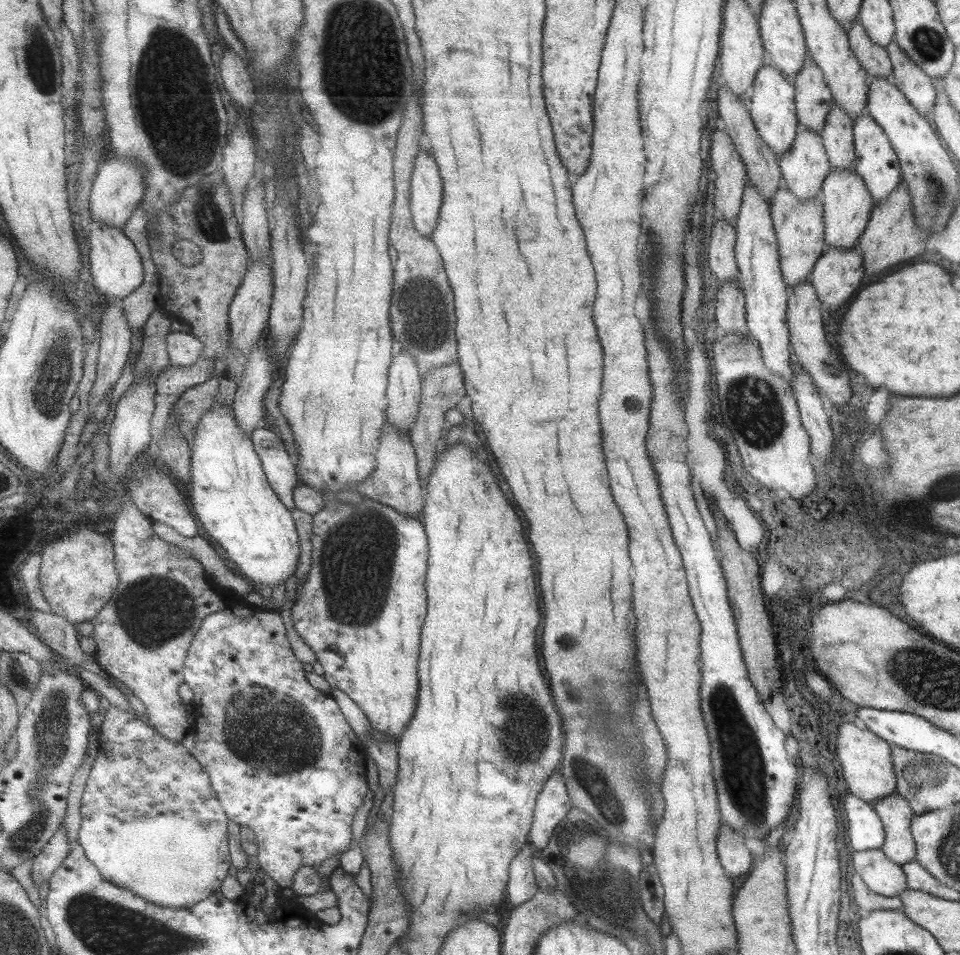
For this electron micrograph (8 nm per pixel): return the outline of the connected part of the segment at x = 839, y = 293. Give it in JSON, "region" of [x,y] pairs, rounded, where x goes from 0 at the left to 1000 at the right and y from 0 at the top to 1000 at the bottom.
{"region":[[[869,258],[861,260],[859,266],[850,273],[847,286],[844,289],[844,295],[848,299],[854,316],[869,327],[873,325],[879,316],[883,316],[896,302],[898,291],[902,286],[900,281],[900,270],[897,264],[892,264],[892,258],[889,260],[869,260]]]}

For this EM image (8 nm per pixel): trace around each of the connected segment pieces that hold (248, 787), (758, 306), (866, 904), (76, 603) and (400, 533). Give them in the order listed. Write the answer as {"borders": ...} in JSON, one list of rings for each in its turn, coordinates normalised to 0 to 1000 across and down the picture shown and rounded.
{"borders":[[[[226,614],[226,616],[238,631],[233,639],[219,643],[215,647],[202,669],[197,688],[194,690],[194,715],[202,720],[205,730],[200,742],[204,750],[202,762],[191,778],[213,800],[215,808],[221,813],[223,825],[225,825],[240,857],[251,864],[260,865],[267,870],[272,886],[269,898],[273,909],[290,924],[293,930],[304,929],[308,924],[310,912],[315,909],[333,907],[338,901],[342,901],[346,896],[356,901],[358,893],[369,884],[369,882],[367,883],[369,859],[371,859],[371,852],[375,850],[375,846],[379,844],[383,827],[385,827],[383,821],[384,790],[381,777],[371,768],[348,728],[341,727],[323,714],[319,694],[308,687],[304,672],[300,668],[300,658],[298,658],[296,645],[289,639],[278,639],[259,632],[254,629],[255,624],[248,620],[233,617],[230,614]]],[[[780,190],[775,197],[773,216],[771,216],[765,236],[768,241],[766,270],[772,284],[769,287],[769,295],[775,304],[780,350],[792,360],[798,385],[824,402],[829,393],[827,393],[827,386],[825,386],[825,379],[828,374],[825,371],[823,345],[821,345],[821,338],[819,338],[821,299],[819,299],[813,281],[811,258],[801,213],[796,209],[796,205]]],[[[888,912],[888,934],[890,942],[896,949],[897,956],[906,956],[908,953],[939,953],[940,941],[936,938],[919,938],[904,930],[898,918]]],[[[84,551],[79,557],[64,562],[46,575],[46,591],[43,597],[43,608],[49,628],[63,645],[67,644],[77,653],[97,650],[118,629],[126,614],[125,597],[122,592],[121,568],[116,558],[102,557],[96,552]]],[[[377,520],[379,525],[370,528],[342,523],[341,531],[335,537],[328,540],[327,564],[325,564],[327,572],[329,572],[327,573],[327,590],[325,590],[325,598],[317,606],[316,612],[313,613],[310,608],[308,624],[311,630],[306,636],[305,649],[308,660],[327,681],[330,690],[338,697],[340,710],[346,715],[346,718],[358,723],[371,735],[375,736],[375,739],[388,753],[388,759],[391,763],[407,770],[416,776],[433,751],[438,726],[440,725],[438,679],[441,675],[440,660],[443,659],[443,653],[447,647],[448,630],[445,613],[448,599],[449,570],[441,542],[422,540],[415,533],[404,530],[402,527],[384,520]]]]}

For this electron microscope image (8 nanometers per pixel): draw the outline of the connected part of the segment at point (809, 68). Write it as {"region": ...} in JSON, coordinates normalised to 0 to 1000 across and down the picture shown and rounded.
{"region":[[[845,63],[845,67],[838,67],[825,85],[828,88],[832,130],[854,139],[866,113],[871,111],[869,101],[858,84],[858,75]]]}

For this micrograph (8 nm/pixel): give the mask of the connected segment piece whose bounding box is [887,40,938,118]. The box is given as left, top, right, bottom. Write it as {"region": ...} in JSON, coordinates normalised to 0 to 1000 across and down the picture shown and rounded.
{"region":[[[930,44],[924,49],[924,54],[930,67],[929,83],[933,90],[948,105],[948,110],[963,124],[968,124],[975,111],[975,91],[969,82],[942,52]]]}

